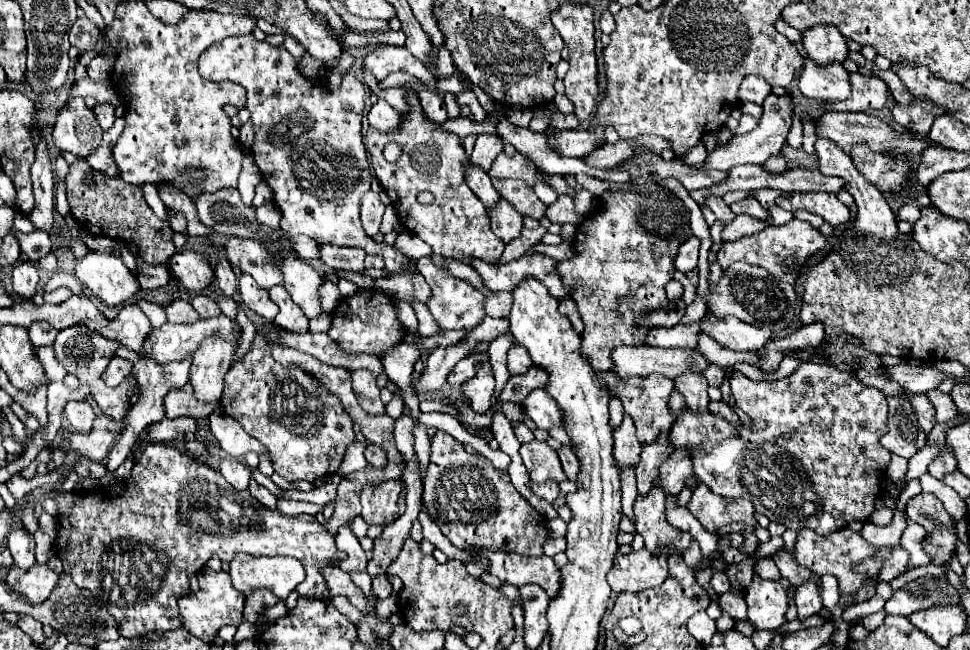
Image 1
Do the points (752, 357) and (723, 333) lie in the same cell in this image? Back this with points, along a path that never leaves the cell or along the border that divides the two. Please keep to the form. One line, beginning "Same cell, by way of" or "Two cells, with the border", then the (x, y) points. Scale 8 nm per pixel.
Two cells, with the border (703, 332), (706, 333), (706, 335), (712, 337), (712, 339), (715, 339), (716, 343), (719, 343), (722, 347), (727, 347), (732, 351), (759, 352)

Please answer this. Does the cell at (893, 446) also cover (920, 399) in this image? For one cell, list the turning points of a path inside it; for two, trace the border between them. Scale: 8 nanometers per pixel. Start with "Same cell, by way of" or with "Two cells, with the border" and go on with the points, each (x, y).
Two cells, with the border (907, 395), (909, 397), (909, 402), (912, 402), (913, 412), (916, 414), (917, 422), (920, 422), (921, 430), (924, 430), (924, 433), (927, 434)

